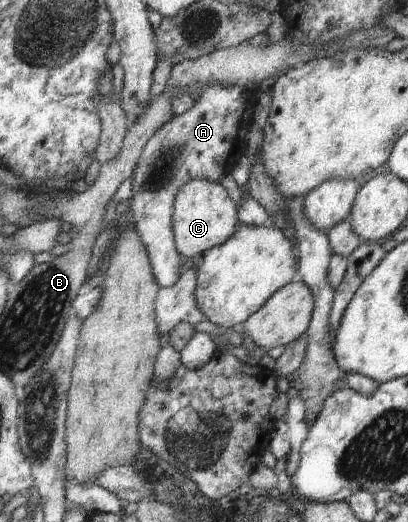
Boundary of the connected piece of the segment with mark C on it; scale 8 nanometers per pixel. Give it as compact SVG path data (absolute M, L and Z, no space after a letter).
M204 178L188 180L176 194L172 208L172 232L179 254L197 262L210 248L224 244L240 224L237 218L238 204L230 198L220 183Z

